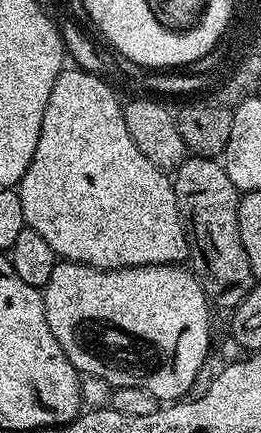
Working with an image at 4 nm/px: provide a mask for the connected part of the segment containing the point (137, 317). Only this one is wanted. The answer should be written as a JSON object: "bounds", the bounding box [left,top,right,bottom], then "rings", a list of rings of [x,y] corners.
{"bounds":[42,260,210,404],"rings":[[[60,260],[42,293],[50,332],[54,332],[54,340],[62,344],[62,352],[66,352],[81,375],[93,374],[114,388],[146,388],[160,404],[171,404],[193,393],[192,385],[208,358],[210,299],[191,269],[173,264],[99,270],[81,262]]]}

